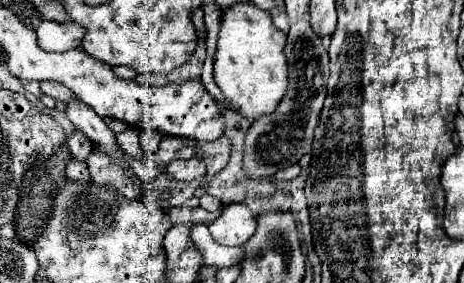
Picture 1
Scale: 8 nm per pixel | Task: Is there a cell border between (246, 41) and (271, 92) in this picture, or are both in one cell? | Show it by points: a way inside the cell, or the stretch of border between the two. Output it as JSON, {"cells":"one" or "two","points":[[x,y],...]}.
{"cells":"one","points":[[248,75]]}

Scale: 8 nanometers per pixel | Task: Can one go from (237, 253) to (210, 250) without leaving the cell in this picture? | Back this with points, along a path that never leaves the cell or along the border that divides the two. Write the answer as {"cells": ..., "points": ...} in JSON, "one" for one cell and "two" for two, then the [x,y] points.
{"cells":"one","points":[[223,255]]}

